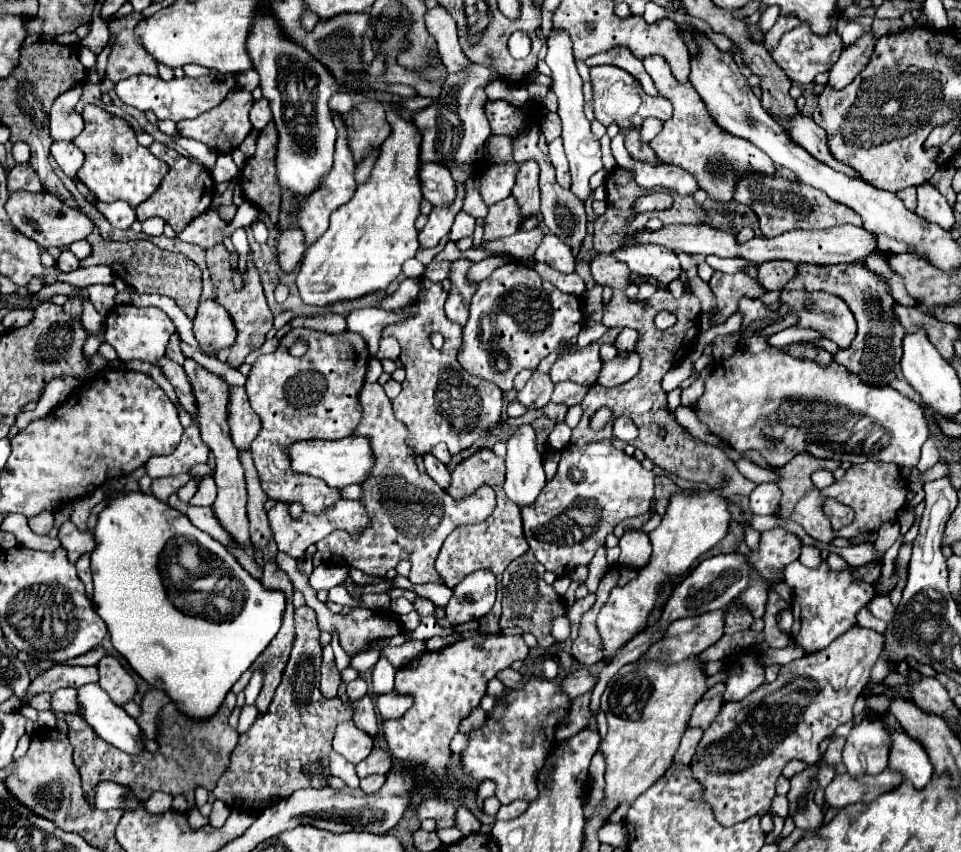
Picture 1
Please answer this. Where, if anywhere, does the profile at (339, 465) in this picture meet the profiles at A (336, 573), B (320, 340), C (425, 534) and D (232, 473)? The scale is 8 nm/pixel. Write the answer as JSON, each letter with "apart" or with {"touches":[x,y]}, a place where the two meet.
{"A":"apart","B":{"touches":[309,474]},"C":{"touches":[373,452]},"D":"apart"}

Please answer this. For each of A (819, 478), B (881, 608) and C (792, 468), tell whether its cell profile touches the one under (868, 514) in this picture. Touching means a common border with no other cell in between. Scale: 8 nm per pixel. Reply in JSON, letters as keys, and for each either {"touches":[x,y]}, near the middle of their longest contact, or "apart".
{"A":{"touches":[824,488]},"B":"apart","C":{"touches":[804,495]}}

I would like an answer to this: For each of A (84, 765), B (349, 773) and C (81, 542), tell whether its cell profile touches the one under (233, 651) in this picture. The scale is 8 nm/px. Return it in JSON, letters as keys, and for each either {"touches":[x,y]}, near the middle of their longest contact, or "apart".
{"A":{"touches":[204,717]},"B":"apart","C":{"touches":[93,534]}}

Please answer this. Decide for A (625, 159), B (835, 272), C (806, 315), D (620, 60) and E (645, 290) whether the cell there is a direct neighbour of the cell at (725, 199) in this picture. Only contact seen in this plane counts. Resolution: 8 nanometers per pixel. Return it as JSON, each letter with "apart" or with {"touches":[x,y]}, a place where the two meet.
{"A":{"touches":[684,170]},"B":"apart","C":"apart","D":{"touches":[650,76]},"E":"apart"}

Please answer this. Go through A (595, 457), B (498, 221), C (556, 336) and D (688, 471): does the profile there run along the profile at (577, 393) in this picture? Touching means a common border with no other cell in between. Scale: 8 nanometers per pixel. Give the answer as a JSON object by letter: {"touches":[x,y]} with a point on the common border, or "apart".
{"A":"apart","B":"apart","C":"apart","D":{"touches":[584,396]}}

